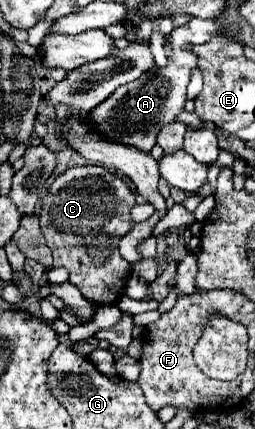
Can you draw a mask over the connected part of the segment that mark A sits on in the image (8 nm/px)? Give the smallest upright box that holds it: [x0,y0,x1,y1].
[90,17,230,151]

